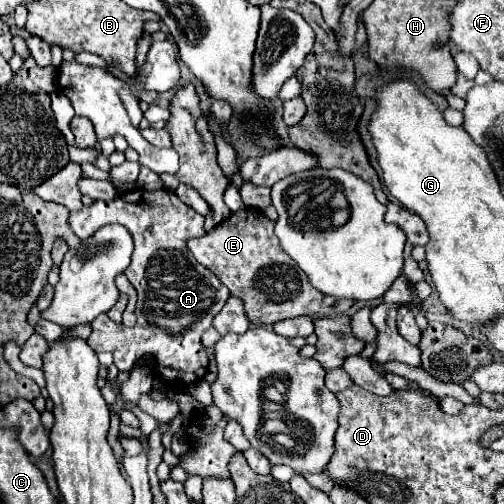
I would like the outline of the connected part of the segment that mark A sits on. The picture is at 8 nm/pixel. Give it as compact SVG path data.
M134 189L130 193L122 193L114 201L94 201L94 205L84 205L78 213L70 213L70 227L74 229L74 233L80 239L86 239L100 227L112 225L112 223L124 225L134 239L134 259L132 259L130 267L126 269L126 277L138 291L138 303L136 303L138 319L136 319L134 327L126 327L120 323L118 333L92 333L86 339L88 345L96 353L110 351L114 355L114 365L120 371L130 371L138 357L152 355L156 361L156 367L152 367L152 371L158 377L166 379L170 387L180 389L184 385L200 381L206 375L206 367L208 367L208 353L206 353L200 337L206 329L212 327L214 315L218 315L222 311L224 303L230 297L230 291L216 279L216 275L212 271L208 271L204 265L200 265L194 259L194 255L188 251L188 245L186 245L188 239L202 237L206 233L204 217L198 215L186 203L182 203L176 197L176 193L172 193L172 191L144 191L144 189Z

